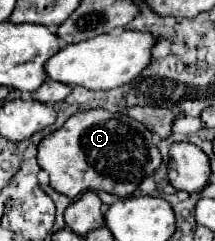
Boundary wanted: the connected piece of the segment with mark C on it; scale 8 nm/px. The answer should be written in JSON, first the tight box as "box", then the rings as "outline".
{"box":[37,109,161,199],"outline":[[[95,109],[95,111],[83,111],[83,113],[75,113],[71,115],[71,119],[67,119],[67,129],[61,127],[55,133],[47,135],[41,139],[39,143],[39,153],[37,153],[37,161],[41,165],[41,169],[45,169],[51,177],[51,187],[71,199],[75,199],[77,195],[85,193],[85,191],[107,191],[119,197],[129,197],[133,195],[139,187],[139,183],[145,177],[151,177],[157,167],[161,165],[161,153],[153,143],[153,135],[151,131],[139,123],[133,121],[127,115],[119,115],[119,113],[111,113],[105,109]]]}

